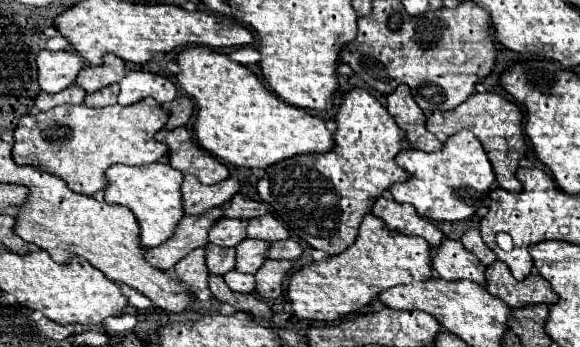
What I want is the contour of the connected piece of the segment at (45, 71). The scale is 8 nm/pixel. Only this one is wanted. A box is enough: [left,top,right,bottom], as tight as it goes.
[38,51,84,93]

